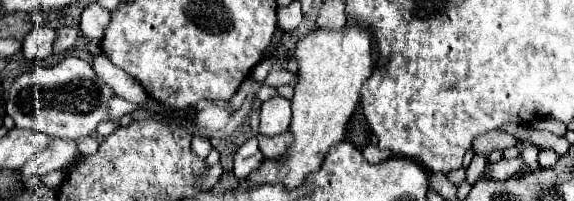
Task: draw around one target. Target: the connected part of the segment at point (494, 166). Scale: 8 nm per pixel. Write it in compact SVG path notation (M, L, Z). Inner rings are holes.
M503 157L503 159L497 161L497 163L489 163L489 161L487 161L485 173L487 173L489 177L497 179L497 181L505 181L505 179L517 175L523 167L525 167L525 165L523 165L521 157L517 157L517 159L505 159L505 157Z

